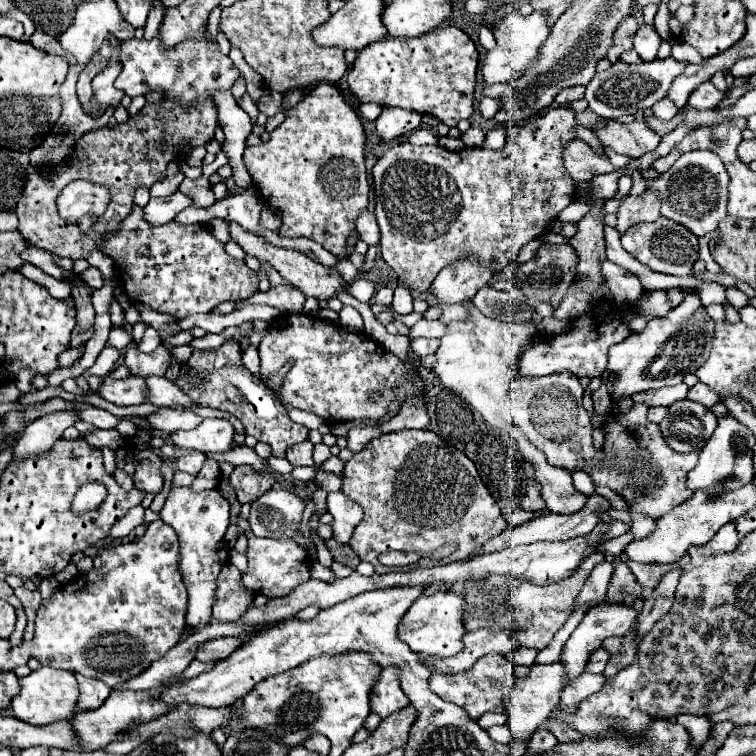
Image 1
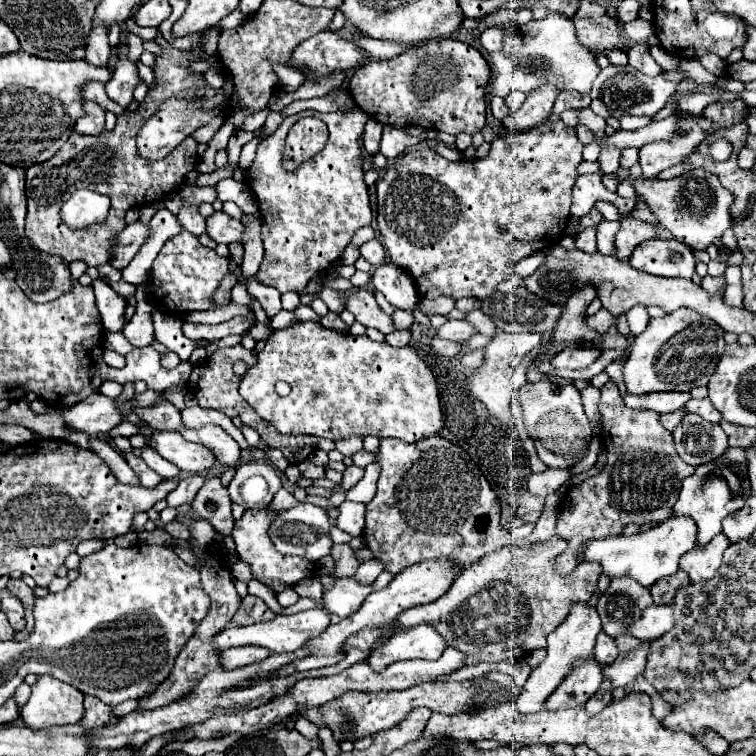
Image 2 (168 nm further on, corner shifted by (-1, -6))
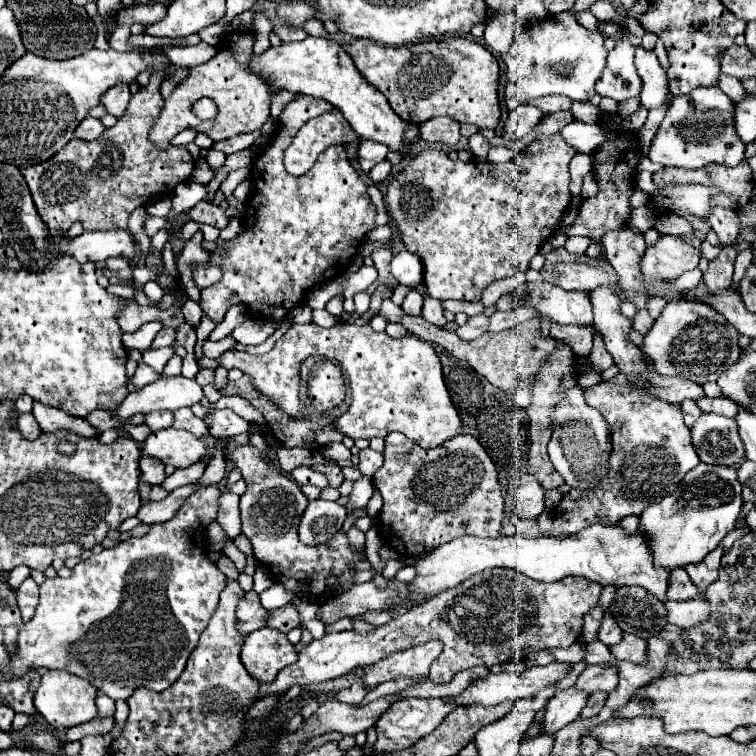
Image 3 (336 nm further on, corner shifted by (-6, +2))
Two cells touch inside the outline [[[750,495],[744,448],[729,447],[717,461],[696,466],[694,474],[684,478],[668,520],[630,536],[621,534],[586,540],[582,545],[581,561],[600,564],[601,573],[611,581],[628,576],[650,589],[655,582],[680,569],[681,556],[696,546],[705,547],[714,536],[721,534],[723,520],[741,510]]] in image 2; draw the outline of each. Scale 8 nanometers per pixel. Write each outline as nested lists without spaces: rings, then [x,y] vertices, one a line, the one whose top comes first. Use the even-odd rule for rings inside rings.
[[[729,447],[717,461],[696,466],[694,474],[684,478],[671,517],[691,517],[697,526],[697,546],[705,547],[714,536],[722,533],[723,520],[741,510],[750,495],[744,448]]]
[[[689,516],[668,518],[657,526],[634,533],[630,536],[606,536],[586,540],[582,545],[581,561],[600,564],[601,573],[613,581],[628,576],[645,588],[650,589],[655,582],[671,576],[679,570],[679,559],[697,546],[697,526]]]

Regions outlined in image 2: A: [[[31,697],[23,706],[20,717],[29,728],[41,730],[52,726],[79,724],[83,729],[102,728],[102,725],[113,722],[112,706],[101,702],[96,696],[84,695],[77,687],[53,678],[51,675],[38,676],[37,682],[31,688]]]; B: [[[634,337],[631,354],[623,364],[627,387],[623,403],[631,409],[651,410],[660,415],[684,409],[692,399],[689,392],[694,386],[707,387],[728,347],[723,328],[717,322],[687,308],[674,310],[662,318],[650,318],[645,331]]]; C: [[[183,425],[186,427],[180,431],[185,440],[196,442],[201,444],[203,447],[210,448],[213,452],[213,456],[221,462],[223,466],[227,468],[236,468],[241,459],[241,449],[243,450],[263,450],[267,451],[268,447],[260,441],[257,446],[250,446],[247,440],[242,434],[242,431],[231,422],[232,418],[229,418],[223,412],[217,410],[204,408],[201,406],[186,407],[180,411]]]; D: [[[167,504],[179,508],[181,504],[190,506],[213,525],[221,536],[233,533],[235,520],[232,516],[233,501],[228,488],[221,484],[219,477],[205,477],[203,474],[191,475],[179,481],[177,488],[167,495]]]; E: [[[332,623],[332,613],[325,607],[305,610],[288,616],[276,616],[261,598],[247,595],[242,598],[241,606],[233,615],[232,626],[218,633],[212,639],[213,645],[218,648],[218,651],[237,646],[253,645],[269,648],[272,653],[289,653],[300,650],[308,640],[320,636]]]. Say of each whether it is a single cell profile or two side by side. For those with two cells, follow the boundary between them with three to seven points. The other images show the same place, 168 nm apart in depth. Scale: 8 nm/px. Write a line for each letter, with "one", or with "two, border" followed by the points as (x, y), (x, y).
A: two, border (84, 695), (84, 714), (78, 723)
B: two, border (627, 393), (639, 395), (664, 390), (688, 393)
C: two, border (186, 428), (197, 429), (212, 423), (220, 427), (242, 448)
D: two, border (205, 477), (204, 482), (193, 496), (190, 505)
E: two, border (276, 616), (268, 621), (249, 625), (232, 625)

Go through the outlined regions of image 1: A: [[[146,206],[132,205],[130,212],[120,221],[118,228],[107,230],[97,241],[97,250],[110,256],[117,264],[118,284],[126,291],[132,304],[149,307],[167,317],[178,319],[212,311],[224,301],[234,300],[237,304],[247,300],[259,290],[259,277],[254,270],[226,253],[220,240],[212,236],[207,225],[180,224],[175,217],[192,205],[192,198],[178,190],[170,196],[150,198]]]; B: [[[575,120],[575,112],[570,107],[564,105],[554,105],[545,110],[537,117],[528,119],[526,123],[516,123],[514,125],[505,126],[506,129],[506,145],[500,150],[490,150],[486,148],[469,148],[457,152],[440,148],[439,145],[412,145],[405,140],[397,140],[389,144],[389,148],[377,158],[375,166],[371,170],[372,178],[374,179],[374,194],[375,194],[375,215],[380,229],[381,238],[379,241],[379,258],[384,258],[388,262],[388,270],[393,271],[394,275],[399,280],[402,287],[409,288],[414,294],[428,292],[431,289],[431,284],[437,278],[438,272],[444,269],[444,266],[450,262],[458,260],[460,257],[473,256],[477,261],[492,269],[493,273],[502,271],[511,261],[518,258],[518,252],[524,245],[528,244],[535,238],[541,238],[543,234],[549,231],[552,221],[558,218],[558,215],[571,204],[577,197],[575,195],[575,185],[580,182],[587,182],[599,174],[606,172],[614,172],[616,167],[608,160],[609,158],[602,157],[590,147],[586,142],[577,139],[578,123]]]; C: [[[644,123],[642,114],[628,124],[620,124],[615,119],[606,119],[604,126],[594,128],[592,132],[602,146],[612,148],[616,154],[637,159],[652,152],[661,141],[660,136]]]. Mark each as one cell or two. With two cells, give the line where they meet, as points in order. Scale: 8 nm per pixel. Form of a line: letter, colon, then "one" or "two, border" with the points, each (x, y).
A: two, border (144, 207), (143, 217), (152, 224), (158, 225), (172, 218), (174, 219)
B: two, border (576, 139), (574, 138), (569, 141), (561, 150), (562, 165), (574, 185)
C: one

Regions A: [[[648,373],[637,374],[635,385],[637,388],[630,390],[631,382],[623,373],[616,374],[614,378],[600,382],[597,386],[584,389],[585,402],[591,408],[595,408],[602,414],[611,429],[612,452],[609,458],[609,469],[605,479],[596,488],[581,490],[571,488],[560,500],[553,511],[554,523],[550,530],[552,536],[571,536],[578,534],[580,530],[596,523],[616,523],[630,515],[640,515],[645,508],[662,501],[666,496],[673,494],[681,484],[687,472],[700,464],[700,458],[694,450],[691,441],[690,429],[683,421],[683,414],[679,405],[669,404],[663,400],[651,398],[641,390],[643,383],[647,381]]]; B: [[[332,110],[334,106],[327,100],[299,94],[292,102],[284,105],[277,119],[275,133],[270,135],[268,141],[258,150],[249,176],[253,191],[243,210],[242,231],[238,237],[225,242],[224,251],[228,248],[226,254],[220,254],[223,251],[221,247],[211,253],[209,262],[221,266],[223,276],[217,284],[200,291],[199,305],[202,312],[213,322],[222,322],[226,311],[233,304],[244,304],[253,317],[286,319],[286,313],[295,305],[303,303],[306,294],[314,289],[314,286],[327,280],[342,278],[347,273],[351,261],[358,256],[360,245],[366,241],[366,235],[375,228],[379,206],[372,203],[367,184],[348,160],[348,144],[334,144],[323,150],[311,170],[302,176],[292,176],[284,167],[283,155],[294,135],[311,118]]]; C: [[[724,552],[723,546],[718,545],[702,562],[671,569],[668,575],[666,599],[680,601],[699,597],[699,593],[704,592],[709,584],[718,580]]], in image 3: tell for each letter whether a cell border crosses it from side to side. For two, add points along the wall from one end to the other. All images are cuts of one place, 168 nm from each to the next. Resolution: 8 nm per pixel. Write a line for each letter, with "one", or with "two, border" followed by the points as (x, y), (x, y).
A: one
B: one
C: two, border (686, 567), (689, 579), (699, 592)

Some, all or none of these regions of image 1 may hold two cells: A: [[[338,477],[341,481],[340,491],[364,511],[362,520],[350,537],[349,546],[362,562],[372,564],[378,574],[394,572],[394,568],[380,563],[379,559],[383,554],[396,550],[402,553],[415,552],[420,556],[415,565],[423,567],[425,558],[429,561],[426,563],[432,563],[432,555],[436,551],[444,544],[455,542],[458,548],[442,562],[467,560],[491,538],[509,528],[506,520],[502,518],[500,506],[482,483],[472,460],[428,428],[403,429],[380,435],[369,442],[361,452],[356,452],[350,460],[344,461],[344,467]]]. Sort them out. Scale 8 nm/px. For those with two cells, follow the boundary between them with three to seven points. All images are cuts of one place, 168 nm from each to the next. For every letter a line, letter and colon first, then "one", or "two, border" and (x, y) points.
A: one

